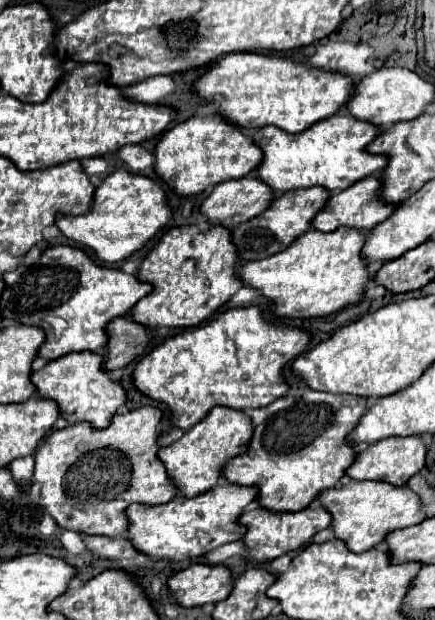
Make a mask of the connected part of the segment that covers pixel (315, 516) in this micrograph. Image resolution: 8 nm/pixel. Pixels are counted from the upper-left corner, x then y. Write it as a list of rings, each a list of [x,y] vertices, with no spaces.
[[[255,503],[255,507],[249,507],[241,515],[241,523],[249,527],[249,531],[243,537],[243,541],[249,549],[249,559],[257,561],[257,563],[263,563],[263,561],[271,561],[271,559],[275,559],[275,557],[279,557],[287,551],[295,551],[295,549],[307,545],[317,531],[329,527],[331,521],[333,521],[333,517],[329,515],[329,511],[321,509],[321,507],[309,507],[309,509],[303,509],[303,511],[275,513],[275,511],[269,511],[269,509]]]

